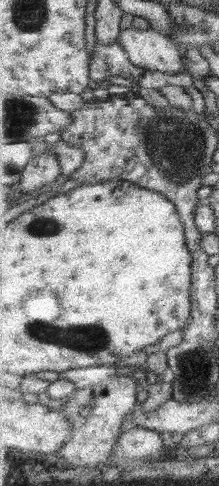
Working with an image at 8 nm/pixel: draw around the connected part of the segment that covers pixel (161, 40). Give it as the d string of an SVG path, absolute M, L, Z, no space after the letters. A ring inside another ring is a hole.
M131 26L122 30L118 39L134 66L146 71L180 74L186 71L180 47L170 36L153 28L144 30Z

